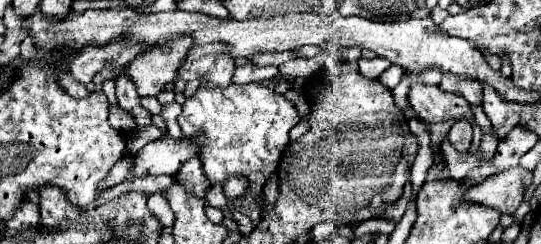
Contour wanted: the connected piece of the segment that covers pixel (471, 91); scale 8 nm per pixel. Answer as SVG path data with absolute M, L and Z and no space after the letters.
M445 75L445 85L439 85L439 87L441 87L441 91L465 97L471 105L479 105L479 107L483 105L483 87L477 81Z

